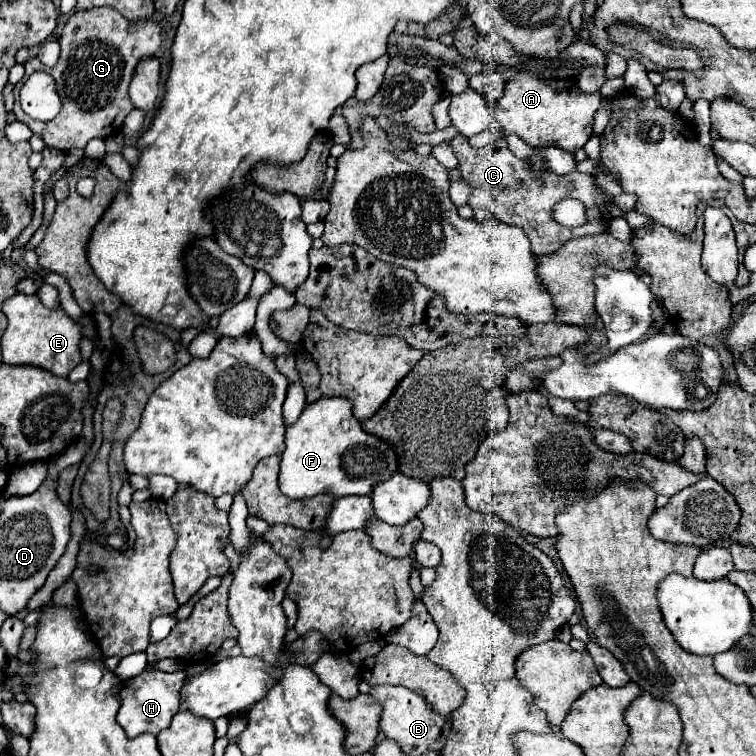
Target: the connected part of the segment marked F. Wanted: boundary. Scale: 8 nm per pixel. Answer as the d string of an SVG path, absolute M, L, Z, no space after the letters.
M321 397L303 409L297 423L287 427L285 451L279 471L279 487L291 499L327 493L331 497L371 495L375 485L399 471L399 455L391 443L363 431L345 397Z

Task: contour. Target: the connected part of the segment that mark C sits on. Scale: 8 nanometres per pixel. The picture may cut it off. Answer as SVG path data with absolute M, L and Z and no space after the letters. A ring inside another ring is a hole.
M455 135L451 139L451 147L459 159L461 177L475 187L475 193L469 199L475 219L477 221L499 219L507 225L521 227L525 231L525 235L529 237L533 253L537 257L559 251L559 247L563 247L567 241L571 241L575 237L597 235L597 233L605 233L609 229L613 215L609 213L609 209L605 205L607 195L597 185L597 177L593 173L585 175L579 171L571 171L567 175L555 175L555 173L531 175L531 171L527 171L527 163L523 163L509 151L505 139L497 139L497 141L489 143L487 147L475 149L469 145L469 141L463 135ZM557 199L583 201L585 211L587 211L587 223L581 227L573 227L573 229L555 223L553 207L555 207L555 203L559 203Z

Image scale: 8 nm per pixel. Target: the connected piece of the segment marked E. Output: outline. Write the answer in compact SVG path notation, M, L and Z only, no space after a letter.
M19 293L3 303L3 313L9 319L9 325L1 337L3 363L33 367L37 365L55 373L57 377L67 377L71 369L81 363L81 327L63 309L47 309L37 295Z

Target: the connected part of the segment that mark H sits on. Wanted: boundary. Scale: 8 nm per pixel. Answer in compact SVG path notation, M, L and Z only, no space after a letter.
M147 665L145 671L133 679L127 679L121 687L121 707L117 713L117 721L123 727L127 737L137 737L141 733L159 733L165 727L169 727L173 715L179 711L181 707L181 699L179 699L179 691L183 687L185 681L185 671L177 671L177 673L165 673L159 671L155 665Z

